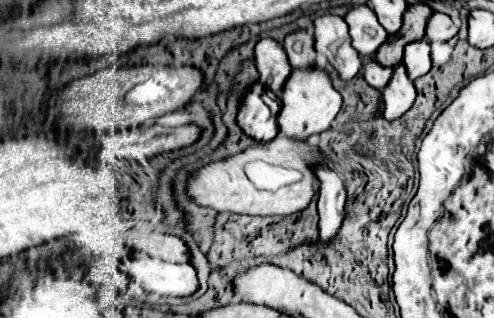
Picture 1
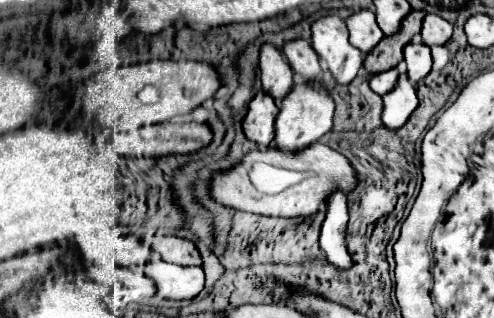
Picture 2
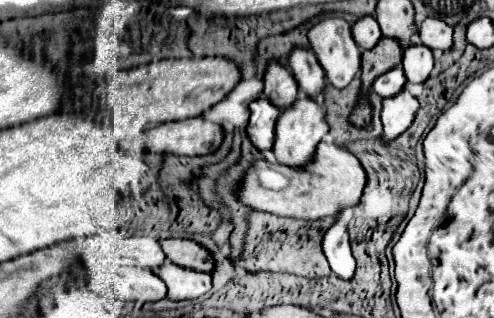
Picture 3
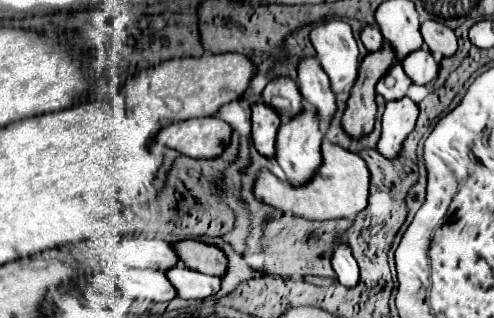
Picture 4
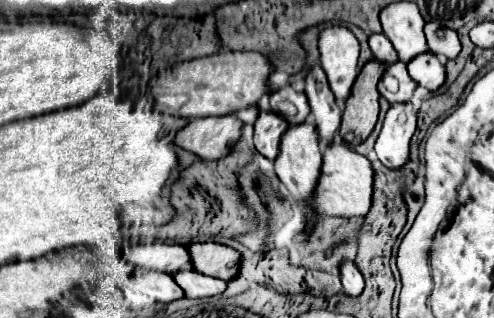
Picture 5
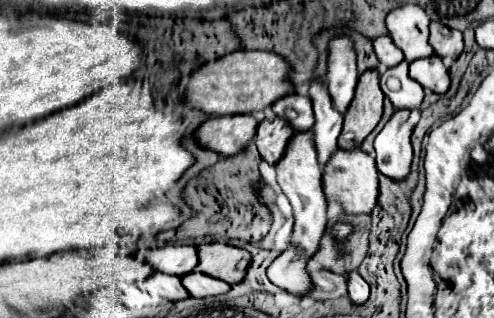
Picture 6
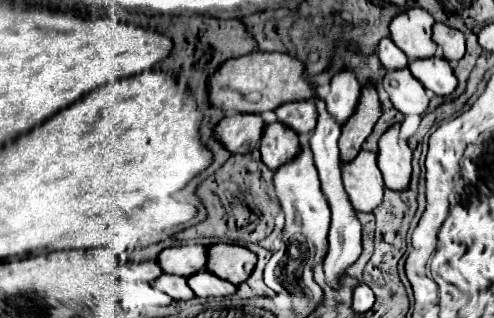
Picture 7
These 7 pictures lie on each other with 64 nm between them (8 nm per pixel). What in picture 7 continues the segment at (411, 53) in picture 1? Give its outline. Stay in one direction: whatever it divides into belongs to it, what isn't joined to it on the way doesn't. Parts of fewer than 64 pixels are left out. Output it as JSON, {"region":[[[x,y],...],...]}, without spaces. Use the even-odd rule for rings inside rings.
{"region":[[[432,56],[424,60],[414,60],[408,68],[422,82],[424,88],[432,90],[438,96],[450,96],[458,86],[458,78],[454,76],[452,66],[444,58]]]}

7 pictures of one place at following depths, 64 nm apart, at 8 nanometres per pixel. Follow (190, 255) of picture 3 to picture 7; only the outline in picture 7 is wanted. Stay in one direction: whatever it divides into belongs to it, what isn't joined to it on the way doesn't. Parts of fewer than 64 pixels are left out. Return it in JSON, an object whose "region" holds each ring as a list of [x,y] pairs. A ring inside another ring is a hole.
{"region":[[[214,244],[208,248],[206,270],[216,274],[222,280],[232,282],[234,286],[250,278],[256,266],[256,254],[244,246],[236,244]]]}

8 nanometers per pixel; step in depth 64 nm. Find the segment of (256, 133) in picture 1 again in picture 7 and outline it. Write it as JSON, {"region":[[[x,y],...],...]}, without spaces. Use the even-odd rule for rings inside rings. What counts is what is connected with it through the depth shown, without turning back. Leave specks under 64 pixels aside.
{"region":[[[280,122],[268,124],[262,134],[260,152],[262,162],[270,170],[276,170],[280,168],[280,164],[286,164],[286,160],[294,160],[300,154],[298,134]]]}

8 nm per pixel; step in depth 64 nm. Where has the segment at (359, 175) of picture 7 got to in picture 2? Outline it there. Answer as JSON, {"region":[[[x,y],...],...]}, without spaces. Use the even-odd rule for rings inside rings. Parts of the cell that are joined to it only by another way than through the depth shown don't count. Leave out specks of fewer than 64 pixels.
{"region":[[[318,140],[302,152],[286,154],[276,148],[254,150],[244,156],[244,160],[232,170],[218,174],[212,180],[212,196],[216,202],[264,216],[314,216],[316,212],[326,212],[328,194],[344,192],[350,196],[358,186],[358,174],[350,160]]]}

